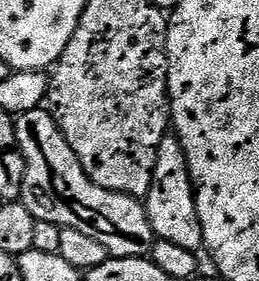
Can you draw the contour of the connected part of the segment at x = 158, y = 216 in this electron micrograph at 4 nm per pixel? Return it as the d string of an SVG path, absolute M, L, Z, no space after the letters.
M175 135L164 136L162 146L158 146L156 169L152 189L146 197L146 207L152 233L157 240L175 242L178 246L186 246L186 250L191 252L196 252L203 245L204 235L196 209L196 189L192 183L192 175L188 172L186 154Z

